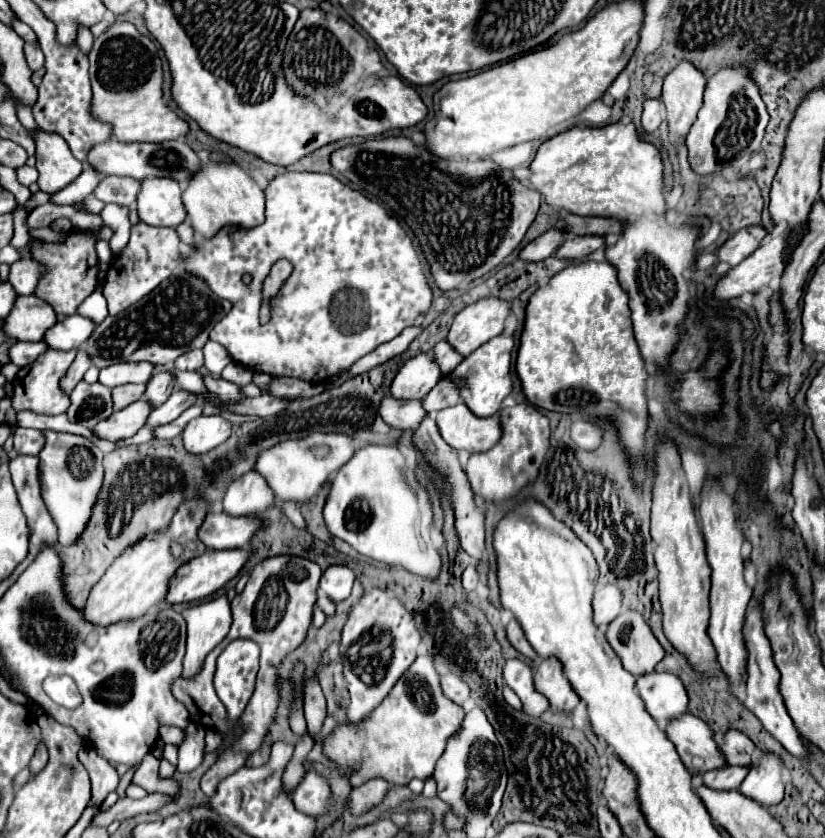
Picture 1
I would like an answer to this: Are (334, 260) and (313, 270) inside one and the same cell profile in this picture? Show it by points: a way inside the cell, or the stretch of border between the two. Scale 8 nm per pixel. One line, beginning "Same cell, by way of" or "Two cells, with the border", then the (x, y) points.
Same cell, by way of (324, 268)

